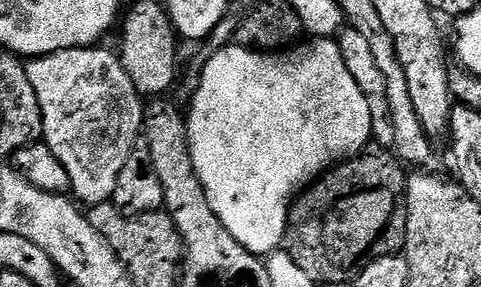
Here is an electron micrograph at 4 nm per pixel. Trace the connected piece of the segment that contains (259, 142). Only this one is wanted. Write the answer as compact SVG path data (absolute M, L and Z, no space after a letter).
M310 38L307 44L299 43L289 50L277 52L253 52L251 48L227 46L217 49L214 57L201 69L202 81L194 95L194 101L188 105L188 127L190 129L190 153L196 166L196 174L208 194L208 206L216 210L216 218L224 222L228 234L240 242L250 252L259 258L269 257L283 247L286 238L286 219L290 206L317 181L323 172L329 172L336 164L344 160L353 160L355 156L366 151L372 137L372 114L368 114L368 102L364 94L360 94L360 86L356 86L356 78L348 74L348 66L344 66L344 54L340 54L340 46L334 38Z

